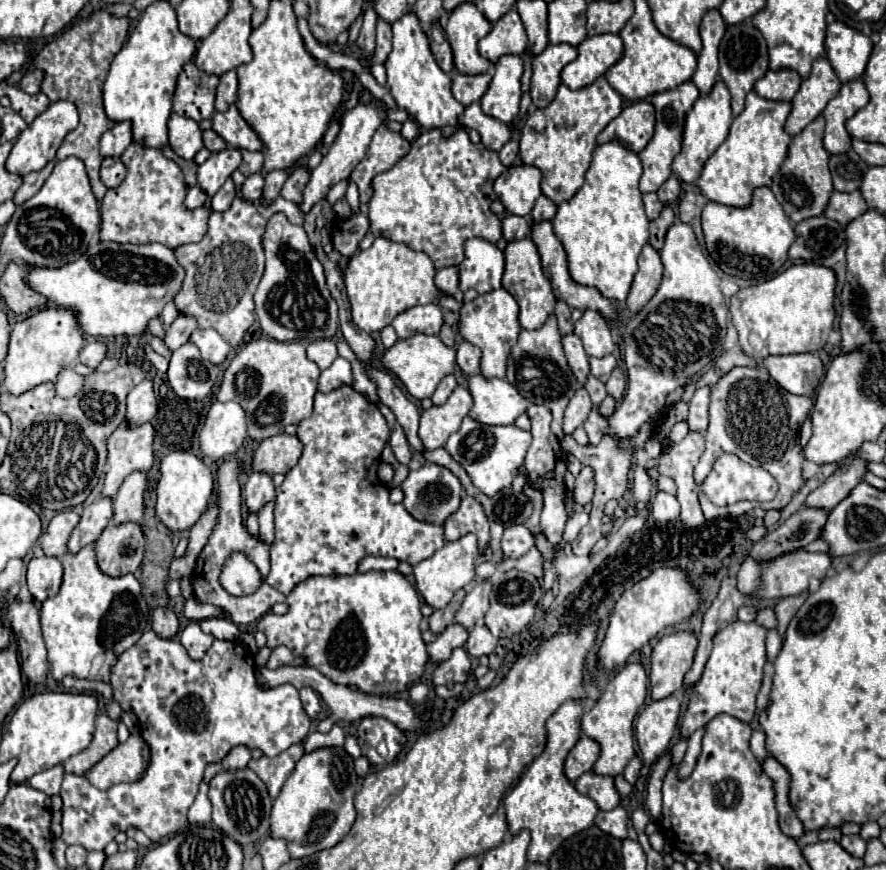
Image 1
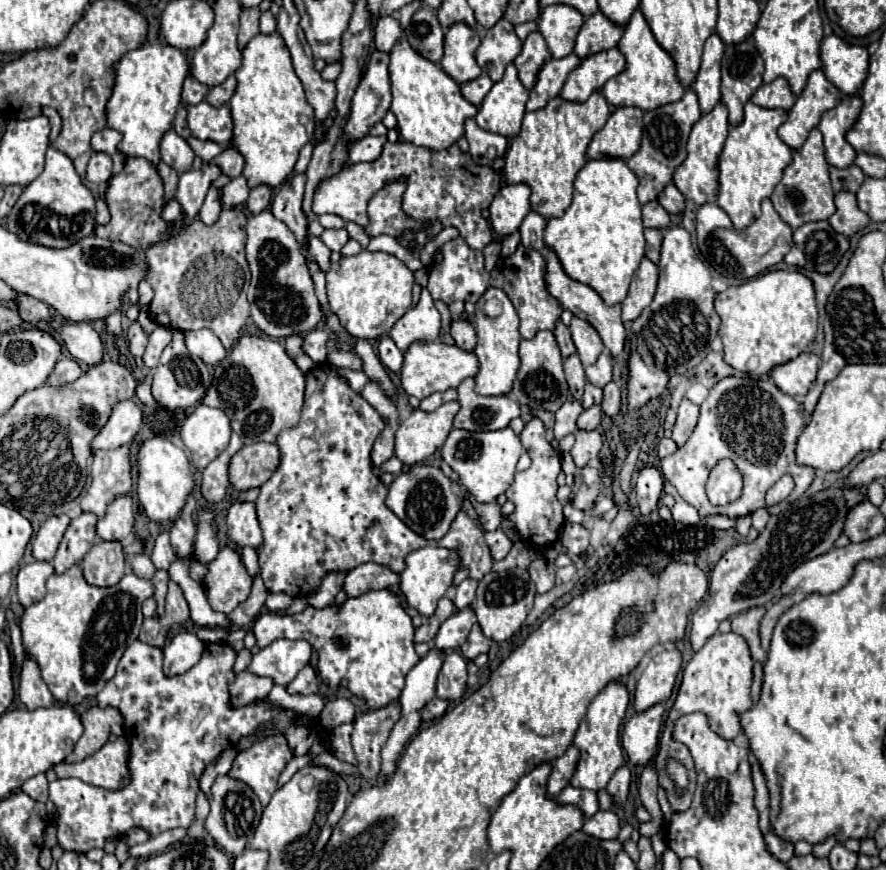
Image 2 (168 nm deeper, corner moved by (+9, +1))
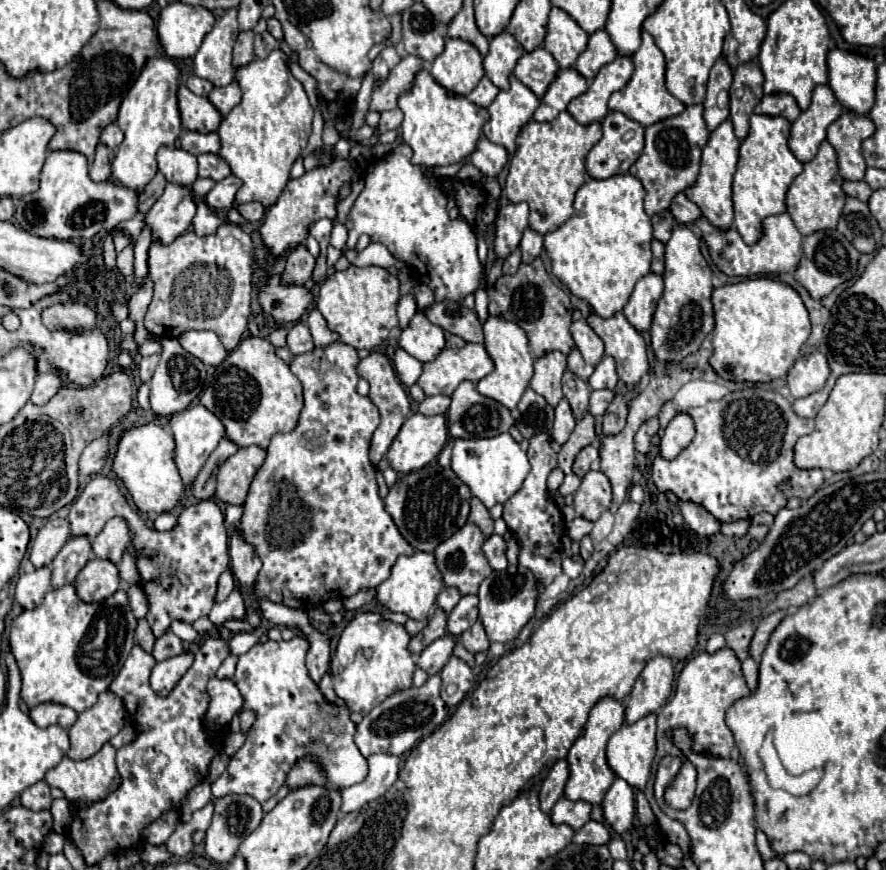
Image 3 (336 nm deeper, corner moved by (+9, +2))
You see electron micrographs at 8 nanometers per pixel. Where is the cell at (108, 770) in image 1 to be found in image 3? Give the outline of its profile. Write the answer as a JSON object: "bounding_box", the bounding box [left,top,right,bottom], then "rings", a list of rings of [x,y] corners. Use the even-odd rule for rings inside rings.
{"bounding_box":[46,744,120,806],"rings":[[[104,744],[100,752],[96,752],[94,756],[90,756],[86,760],[80,760],[80,762],[74,762],[68,756],[64,756],[58,762],[58,766],[54,766],[52,770],[46,772],[46,782],[50,786],[60,788],[72,806],[88,806],[96,800],[106,798],[110,792],[114,792],[120,786],[120,774],[118,774],[114,758],[116,758],[116,748],[112,744]]]}

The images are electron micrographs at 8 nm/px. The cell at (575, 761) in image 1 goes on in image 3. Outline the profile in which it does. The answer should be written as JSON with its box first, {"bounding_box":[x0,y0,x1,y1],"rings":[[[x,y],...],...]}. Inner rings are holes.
{"bounding_box":[540,758,568,812],"rings":[[[562,758],[562,760],[558,760],[552,766],[550,774],[542,782],[542,788],[540,788],[540,808],[544,812],[550,812],[554,802],[564,794],[566,780],[568,780],[568,762]]]}

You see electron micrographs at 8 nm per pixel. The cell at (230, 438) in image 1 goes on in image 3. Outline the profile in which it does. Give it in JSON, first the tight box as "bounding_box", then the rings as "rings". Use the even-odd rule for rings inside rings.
{"bounding_box":[170,404,226,488],"rings":[[[196,404],[196,406],[190,406],[178,414],[174,414],[170,418],[170,428],[174,432],[174,440],[176,440],[176,452],[174,452],[174,462],[180,470],[180,476],[184,480],[184,486],[190,488],[196,474],[202,470],[204,462],[208,460],[208,456],[212,454],[212,450],[218,446],[218,442],[224,438],[226,430],[224,430],[224,424],[208,410],[204,408],[202,404]]]}

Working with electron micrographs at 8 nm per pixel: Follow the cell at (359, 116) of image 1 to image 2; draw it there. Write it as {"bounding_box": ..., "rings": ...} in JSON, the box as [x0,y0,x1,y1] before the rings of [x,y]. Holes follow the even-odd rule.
{"bounding_box":[346,51,390,141],"rings":[[[372,51],[364,69],[358,91],[354,93],[350,119],[346,125],[346,139],[356,141],[368,135],[374,123],[380,123],[390,109],[390,57],[380,51]]]}

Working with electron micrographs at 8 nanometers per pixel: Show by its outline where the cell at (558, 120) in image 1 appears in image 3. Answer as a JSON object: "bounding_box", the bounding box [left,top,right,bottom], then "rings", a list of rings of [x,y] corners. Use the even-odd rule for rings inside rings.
{"bounding_box":[504,112,600,234],"rings":[[[560,112],[552,122],[536,122],[530,120],[518,134],[516,140],[516,152],[510,156],[508,176],[504,194],[510,202],[528,202],[530,206],[530,228],[546,234],[556,230],[562,222],[566,222],[572,216],[572,198],[576,196],[576,190],[588,180],[586,174],[586,154],[590,148],[600,140],[600,122],[592,122],[588,126],[578,124],[568,112]]]}

